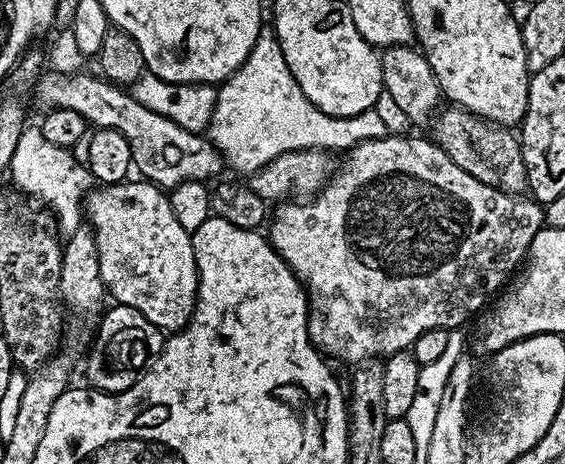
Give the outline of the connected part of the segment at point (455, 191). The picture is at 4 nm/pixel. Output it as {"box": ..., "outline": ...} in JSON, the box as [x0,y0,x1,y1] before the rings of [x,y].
{"box":[267,133,545,365],"outline":[[[405,133],[388,134],[382,139],[365,139],[356,147],[348,148],[344,156],[345,164],[342,167],[340,164],[334,170],[329,182],[316,195],[308,201],[278,202],[274,206],[277,207],[274,211],[272,208],[271,218],[267,223],[269,242],[307,292],[309,338],[313,340],[313,346],[322,352],[330,351],[341,359],[350,359],[350,364],[353,365],[362,363],[365,359],[381,359],[394,355],[396,351],[410,350],[419,333],[427,333],[427,329],[461,329],[457,327],[463,326],[473,314],[474,318],[486,306],[487,300],[496,296],[510,282],[514,272],[524,264],[531,241],[540,233],[545,223],[545,212],[542,204],[536,199],[524,194],[508,195],[507,192],[495,189],[491,185],[483,185],[483,181],[475,181],[471,173],[459,169],[459,165],[455,165],[455,161],[451,161],[448,153],[436,142],[408,139],[407,136]]]}

